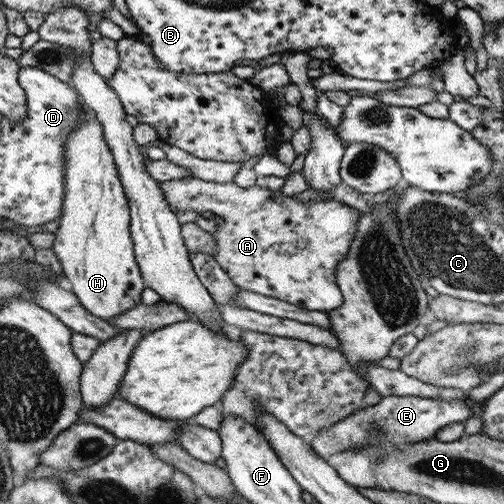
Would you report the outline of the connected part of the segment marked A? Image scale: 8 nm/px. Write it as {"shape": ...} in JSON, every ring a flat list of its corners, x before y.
{"shape":[[189,175,181,180,158,182,157,185,174,213,188,210,198,214,209,212,224,220,210,233,215,251,211,255,237,288,273,297,303,310,328,312,341,306,342,296,336,284,336,267,345,258,362,216,355,208,334,199,313,199,301,203,292,196,283,196,281,189,269,190,257,185,240,188,233,181,217,183]]}

